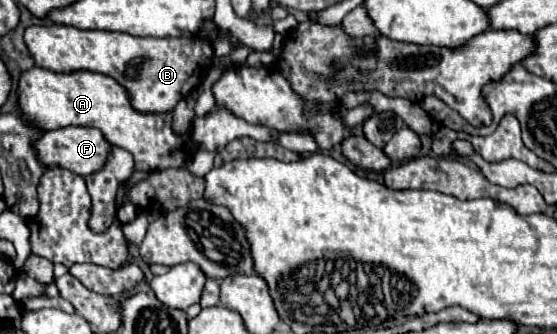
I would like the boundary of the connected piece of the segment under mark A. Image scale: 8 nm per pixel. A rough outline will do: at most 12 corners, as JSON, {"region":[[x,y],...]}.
{"region":[[23,72],[19,106],[41,128],[99,128],[135,168],[187,166],[173,112],[137,112],[115,78]]}

